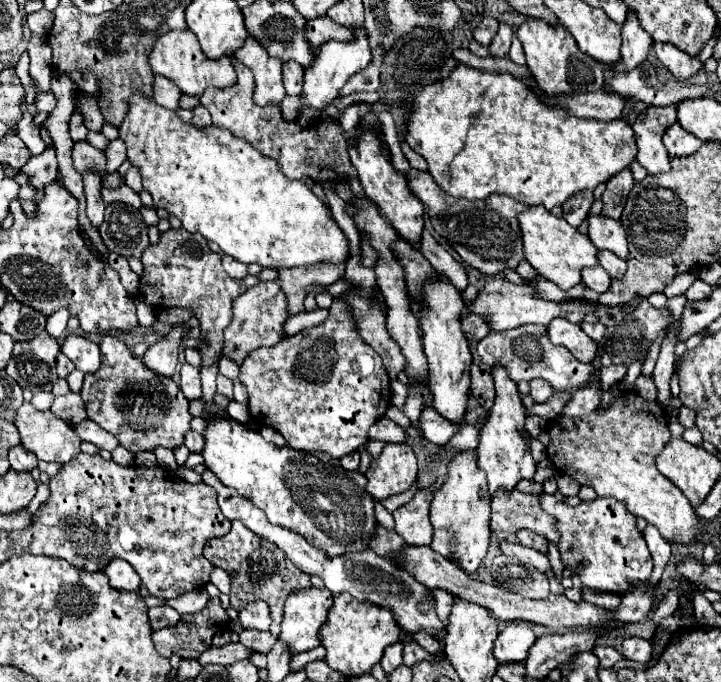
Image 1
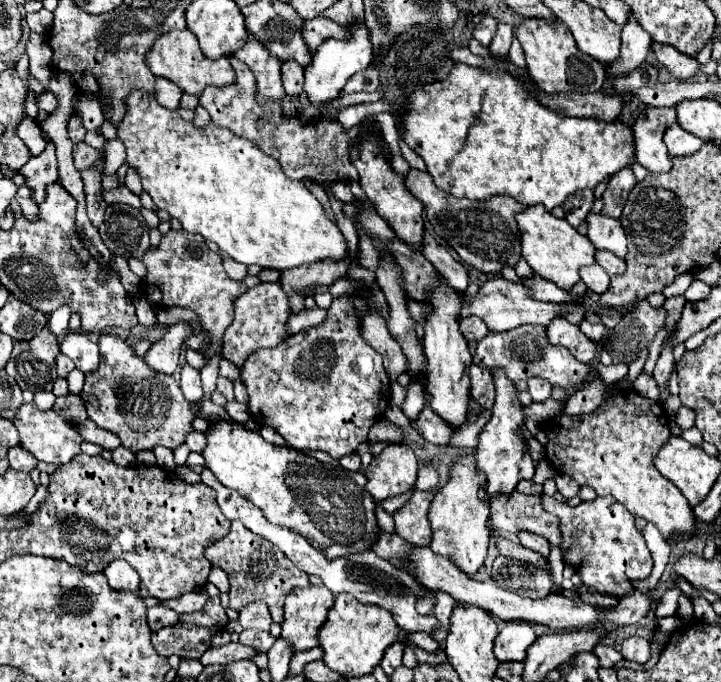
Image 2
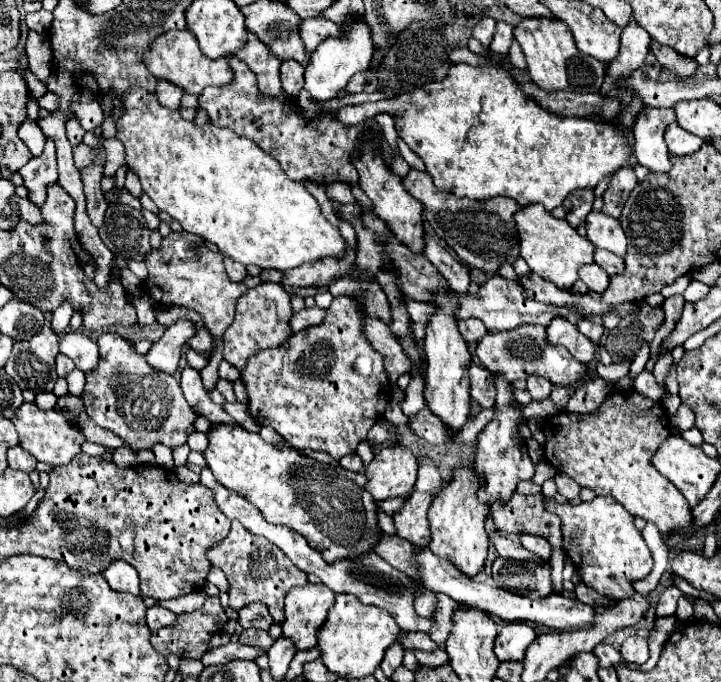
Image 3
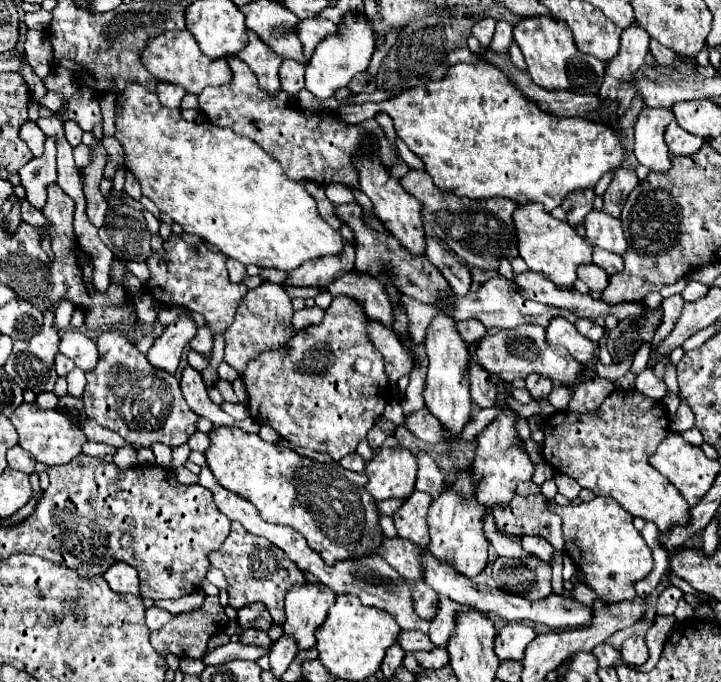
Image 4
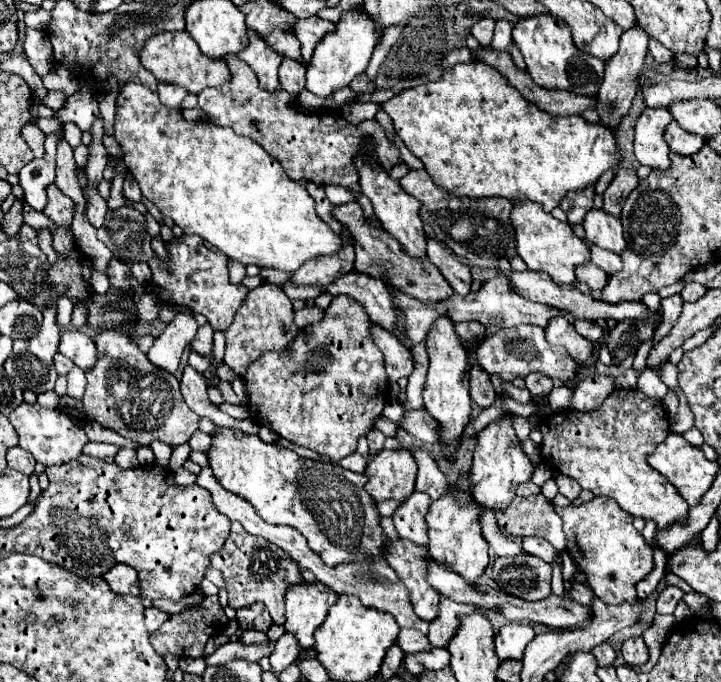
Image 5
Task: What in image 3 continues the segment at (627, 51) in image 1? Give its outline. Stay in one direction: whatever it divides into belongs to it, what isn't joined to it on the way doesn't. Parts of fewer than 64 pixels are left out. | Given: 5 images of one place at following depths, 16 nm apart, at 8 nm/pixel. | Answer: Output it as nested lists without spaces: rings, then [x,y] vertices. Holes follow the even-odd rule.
[[[632,18],[628,26],[622,30],[622,44],[620,44],[620,56],[608,64],[608,72],[612,76],[628,76],[628,72],[634,72],[644,64],[646,54],[650,52],[652,38],[644,28],[638,26],[638,22]]]

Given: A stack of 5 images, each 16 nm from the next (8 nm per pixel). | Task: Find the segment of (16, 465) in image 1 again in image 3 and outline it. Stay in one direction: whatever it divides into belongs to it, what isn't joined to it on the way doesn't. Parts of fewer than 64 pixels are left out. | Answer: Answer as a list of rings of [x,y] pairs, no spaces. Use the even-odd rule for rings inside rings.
[[[14,446],[8,450],[8,464],[10,464],[10,468],[22,470],[22,472],[32,472],[36,468],[34,456],[20,446]]]

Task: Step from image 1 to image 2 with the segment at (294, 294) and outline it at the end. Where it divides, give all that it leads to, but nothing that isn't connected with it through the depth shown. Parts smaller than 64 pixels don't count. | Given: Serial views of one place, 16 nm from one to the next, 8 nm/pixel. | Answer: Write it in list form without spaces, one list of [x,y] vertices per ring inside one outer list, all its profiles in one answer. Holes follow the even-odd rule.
[[[348,256],[342,262],[318,262],[318,264],[308,264],[308,266],[300,266],[300,268],[290,268],[280,272],[280,280],[278,284],[286,290],[288,294],[288,302],[290,302],[290,314],[296,314],[304,308],[304,298],[306,298],[306,290],[316,290],[318,286],[330,286],[332,282],[336,282],[340,276],[346,274],[348,268],[348,260],[352,256]]]

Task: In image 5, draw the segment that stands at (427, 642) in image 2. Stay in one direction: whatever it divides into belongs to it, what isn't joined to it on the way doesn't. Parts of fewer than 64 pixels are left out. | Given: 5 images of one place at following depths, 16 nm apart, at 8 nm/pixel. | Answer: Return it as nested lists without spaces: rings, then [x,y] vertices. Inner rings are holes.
[[[400,630],[396,644],[398,644],[406,654],[434,648],[434,646],[430,644],[428,636],[426,636],[426,634],[422,634],[422,632],[416,632],[416,630]]]

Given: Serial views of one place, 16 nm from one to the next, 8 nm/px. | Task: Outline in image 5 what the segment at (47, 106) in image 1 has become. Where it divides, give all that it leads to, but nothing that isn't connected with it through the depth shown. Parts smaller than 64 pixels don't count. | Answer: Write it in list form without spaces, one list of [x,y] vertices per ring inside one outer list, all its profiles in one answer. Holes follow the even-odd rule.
[[[48,92],[42,100],[40,100],[44,106],[52,108],[54,112],[58,112],[62,106],[64,106],[64,96],[60,92]]]

